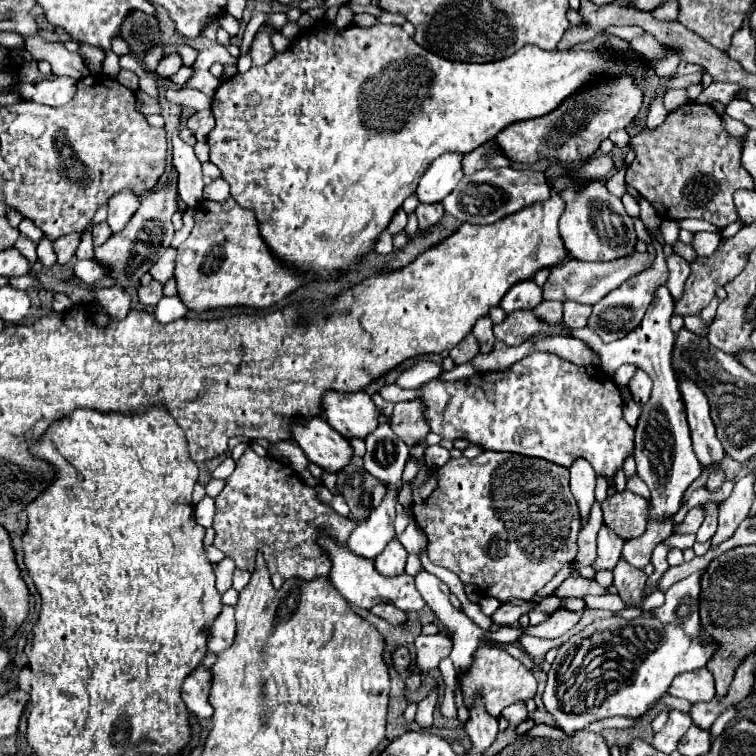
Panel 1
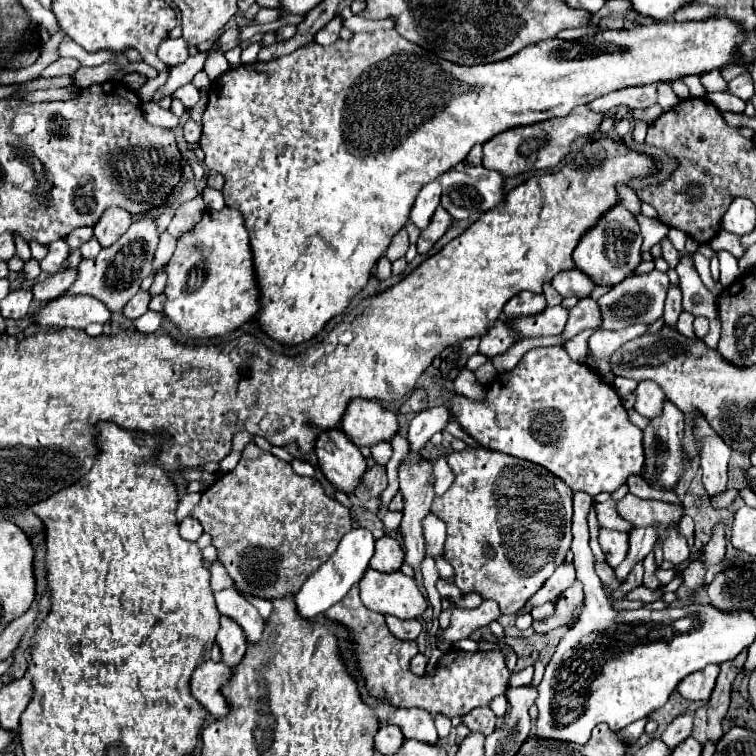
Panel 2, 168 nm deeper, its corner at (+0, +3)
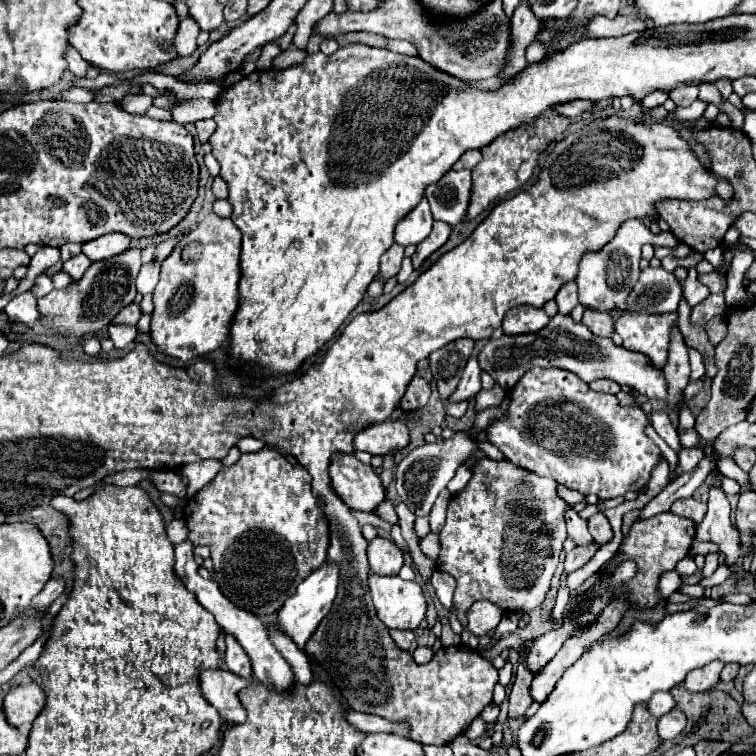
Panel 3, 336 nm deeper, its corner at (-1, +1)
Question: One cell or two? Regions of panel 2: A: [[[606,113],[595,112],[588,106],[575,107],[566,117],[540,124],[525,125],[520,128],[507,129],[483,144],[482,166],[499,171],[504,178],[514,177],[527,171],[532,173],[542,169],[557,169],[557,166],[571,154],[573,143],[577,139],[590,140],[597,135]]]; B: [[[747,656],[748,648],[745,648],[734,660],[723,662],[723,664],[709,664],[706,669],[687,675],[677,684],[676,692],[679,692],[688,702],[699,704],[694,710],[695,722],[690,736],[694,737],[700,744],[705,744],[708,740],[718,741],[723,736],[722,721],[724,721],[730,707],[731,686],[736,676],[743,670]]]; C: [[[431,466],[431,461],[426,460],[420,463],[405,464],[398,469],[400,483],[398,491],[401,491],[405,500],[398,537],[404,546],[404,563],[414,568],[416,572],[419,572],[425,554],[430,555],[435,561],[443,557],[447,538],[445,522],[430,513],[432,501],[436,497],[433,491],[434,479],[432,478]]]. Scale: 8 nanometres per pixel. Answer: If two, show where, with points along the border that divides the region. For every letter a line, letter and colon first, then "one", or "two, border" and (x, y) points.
A: one
B: two, border (718, 664), (719, 671), (710, 696), (699, 704)
C: two, border (429, 511), (421, 520), (423, 548), (426, 553)

